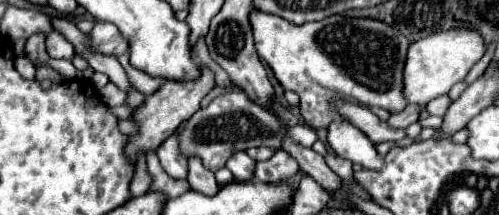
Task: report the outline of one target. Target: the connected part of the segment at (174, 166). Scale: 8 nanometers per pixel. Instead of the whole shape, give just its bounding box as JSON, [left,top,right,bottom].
[157,135,187,179]

